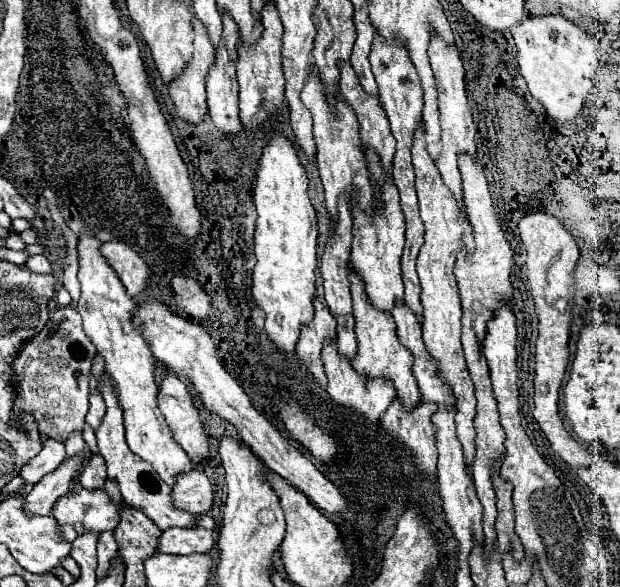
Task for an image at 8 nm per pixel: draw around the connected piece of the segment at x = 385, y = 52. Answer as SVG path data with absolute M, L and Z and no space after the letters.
M379 36L373 42L371 54L369 54L371 66L373 66L373 74L375 80L379 84L379 100L383 104L383 110L387 112L389 124L391 124L391 134L397 140L397 152L393 158L393 180L395 186L399 190L401 196L401 210L407 222L407 232L405 232L405 250L401 256L401 270L403 270L403 284L405 284L405 306L411 308L411 312L417 314L419 324L423 326L423 308L421 308L421 286L419 286L419 276L415 272L415 260L417 254L423 246L423 222L419 218L419 208L417 208L417 194L415 194L415 174L413 174L413 166L411 166L411 146L413 146L413 136L415 130L419 130L421 124L421 112L423 112L423 90L419 84L419 76L409 60L409 54L403 46L399 46L397 42L383 42Z

